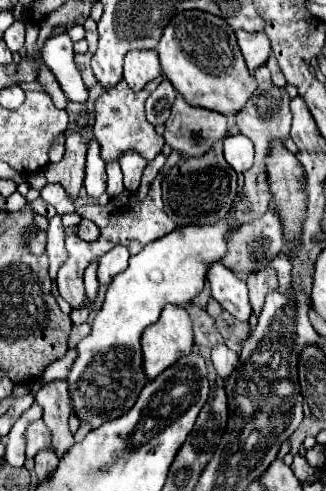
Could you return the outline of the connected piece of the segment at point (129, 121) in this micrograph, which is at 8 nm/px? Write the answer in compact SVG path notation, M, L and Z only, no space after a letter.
M163 76L151 80L141 92L133 92L125 80L121 80L117 86L105 90L101 98L95 104L95 126L93 126L93 138L101 144L101 156L105 162L117 160L123 150L137 150L145 160L153 160L163 150L163 136L155 132L155 128L145 118L145 100L147 96L161 84Z

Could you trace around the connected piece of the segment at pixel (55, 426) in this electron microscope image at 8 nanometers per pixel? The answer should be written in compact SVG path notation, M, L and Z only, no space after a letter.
M51 382L35 394L35 402L43 408L43 422L47 424L53 440L53 452L63 458L63 452L71 448L73 434L67 426L71 414L71 398L67 392L67 382Z

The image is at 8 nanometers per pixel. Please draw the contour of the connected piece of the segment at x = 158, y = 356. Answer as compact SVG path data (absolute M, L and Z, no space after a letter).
M165 306L161 318L141 336L143 372L147 378L157 378L163 370L175 364L181 356L193 350L191 320L183 306Z

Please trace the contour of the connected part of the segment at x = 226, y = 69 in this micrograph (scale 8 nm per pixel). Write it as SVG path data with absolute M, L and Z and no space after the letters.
M199 10L177 14L165 28L157 52L163 74L187 100L187 104L229 116L239 112L239 108L243 108L255 92L255 76L247 70L235 32L219 16Z

